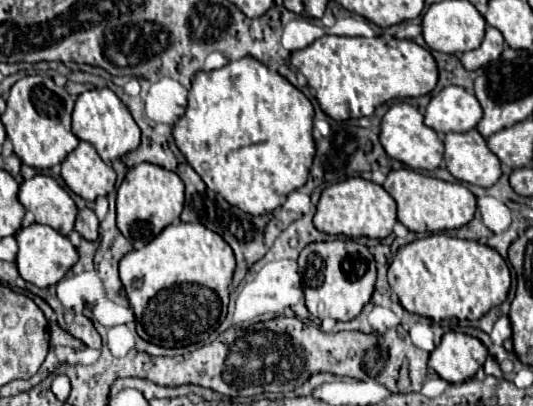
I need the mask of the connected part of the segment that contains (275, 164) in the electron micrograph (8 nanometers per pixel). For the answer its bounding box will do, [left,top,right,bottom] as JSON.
[173,57,315,215]

